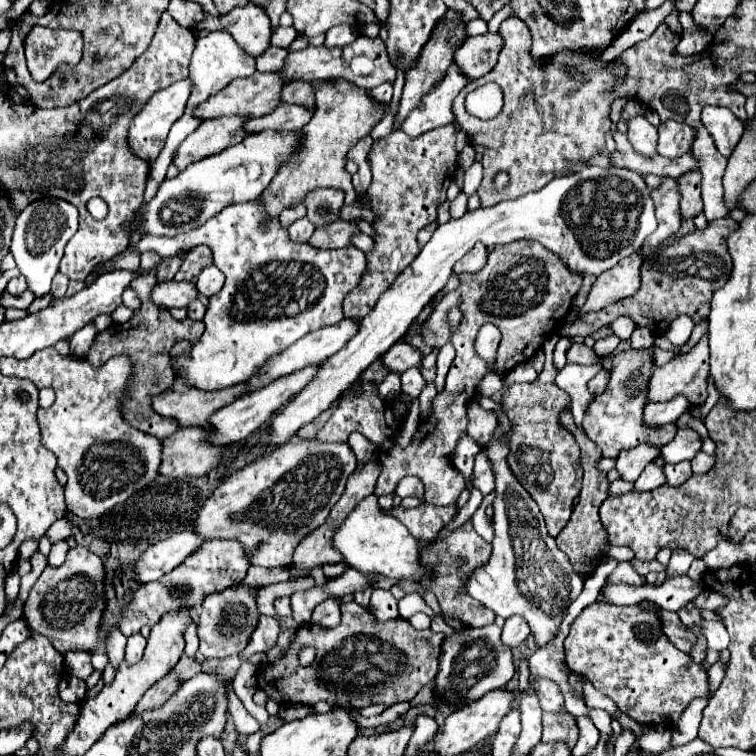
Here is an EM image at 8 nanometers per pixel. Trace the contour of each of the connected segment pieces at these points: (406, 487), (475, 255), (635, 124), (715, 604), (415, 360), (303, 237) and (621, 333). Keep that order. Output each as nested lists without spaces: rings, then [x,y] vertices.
[[[403,477],[395,489],[395,495],[399,495],[399,497],[409,497],[409,495],[423,497],[423,483],[417,477]]]
[[[477,243],[461,261],[455,263],[455,273],[477,273],[487,263],[487,247]]]
[[[637,115],[627,121],[627,137],[635,151],[639,151],[641,155],[655,155],[657,129],[643,115]]]
[[[705,590],[705,595],[702,592],[692,600],[695,607],[701,610],[717,610],[724,607],[727,601],[728,599],[723,595],[710,590]]]
[[[399,341],[399,343],[395,343],[395,347],[391,347],[383,355],[381,361],[383,361],[383,367],[403,373],[409,367],[421,367],[421,353],[415,347]]]
[[[307,217],[295,221],[295,223],[289,227],[289,235],[291,235],[291,239],[297,241],[297,243],[307,241],[307,239],[313,235],[313,231],[315,231],[315,225],[313,225]]]
[[[619,317],[615,319],[613,323],[609,323],[609,329],[621,339],[621,341],[627,341],[635,329],[635,323],[629,319],[629,317]]]

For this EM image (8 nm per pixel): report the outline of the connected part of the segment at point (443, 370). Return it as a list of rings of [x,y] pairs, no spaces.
[[[445,345],[441,347],[439,355],[437,355],[437,377],[435,377],[435,383],[437,383],[437,389],[441,391],[443,389],[443,383],[445,383],[445,375],[451,367],[451,361],[455,357],[455,349],[451,345]]]

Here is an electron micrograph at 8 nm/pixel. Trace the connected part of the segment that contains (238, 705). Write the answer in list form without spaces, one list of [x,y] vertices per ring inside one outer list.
[[[231,691],[229,693],[229,715],[233,717],[235,721],[235,727],[237,727],[237,739],[243,743],[251,733],[259,731],[259,723],[247,713],[247,709],[243,707],[243,703],[237,699],[237,695]]]

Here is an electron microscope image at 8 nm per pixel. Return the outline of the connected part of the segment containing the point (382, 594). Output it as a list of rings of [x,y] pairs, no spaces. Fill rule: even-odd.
[[[373,589],[369,609],[379,621],[389,621],[389,619],[397,619],[399,617],[397,599],[385,589]]]

